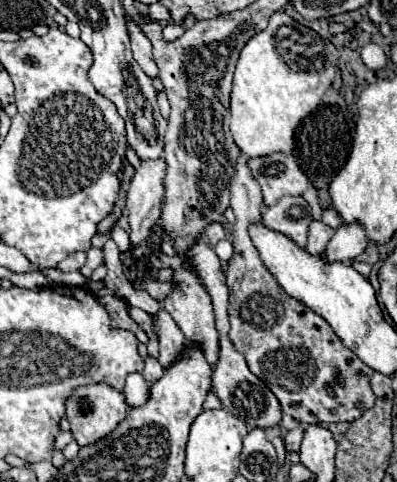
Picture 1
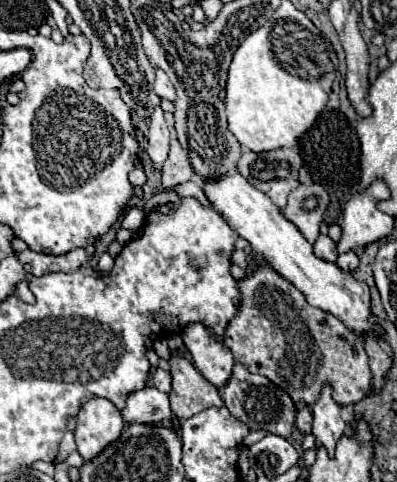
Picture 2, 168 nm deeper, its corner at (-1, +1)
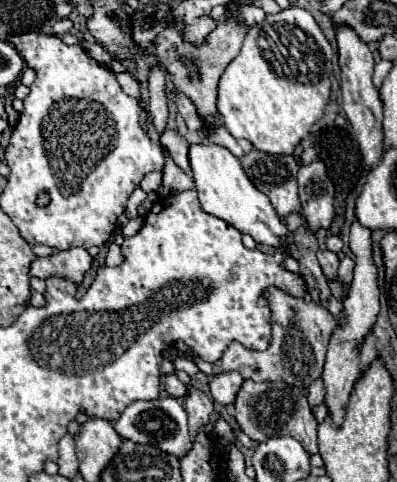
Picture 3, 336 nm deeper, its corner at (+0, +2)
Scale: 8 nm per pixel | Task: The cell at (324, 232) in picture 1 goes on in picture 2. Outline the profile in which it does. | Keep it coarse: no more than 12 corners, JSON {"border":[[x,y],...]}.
{"border":[[320,234],[314,254],[322,260],[336,262],[336,242]]}

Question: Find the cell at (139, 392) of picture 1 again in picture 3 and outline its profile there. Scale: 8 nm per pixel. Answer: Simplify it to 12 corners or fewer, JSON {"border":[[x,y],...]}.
{"border":[[175,397],[135,401],[115,421],[121,439],[179,459],[193,447]]}

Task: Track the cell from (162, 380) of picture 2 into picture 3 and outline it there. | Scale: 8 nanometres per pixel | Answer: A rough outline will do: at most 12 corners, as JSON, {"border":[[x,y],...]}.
{"border":[[175,375],[163,377],[163,389],[169,395],[181,399],[187,395],[183,385]]}

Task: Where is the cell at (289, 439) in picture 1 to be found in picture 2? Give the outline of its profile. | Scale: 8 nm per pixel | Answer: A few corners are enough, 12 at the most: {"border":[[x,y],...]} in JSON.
{"border":[[302,408],[296,416],[296,428],[310,434],[312,410]]}

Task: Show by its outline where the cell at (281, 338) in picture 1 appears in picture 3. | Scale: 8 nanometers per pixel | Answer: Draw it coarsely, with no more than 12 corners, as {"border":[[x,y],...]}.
{"border":[[269,289],[273,341],[233,343],[217,375],[307,389],[323,373],[337,319],[311,299]]}

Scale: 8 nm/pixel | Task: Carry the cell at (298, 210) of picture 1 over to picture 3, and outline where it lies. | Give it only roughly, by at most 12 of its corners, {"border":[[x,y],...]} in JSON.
{"border":[[321,159],[299,165],[301,213],[311,229],[335,217],[335,187]]}

